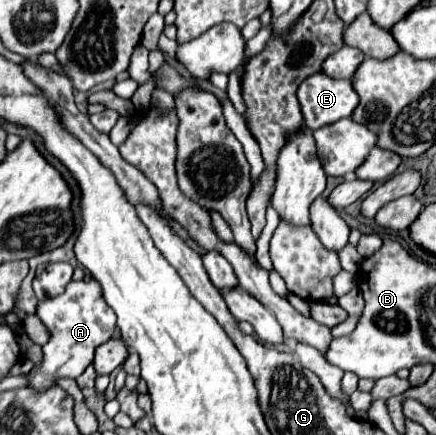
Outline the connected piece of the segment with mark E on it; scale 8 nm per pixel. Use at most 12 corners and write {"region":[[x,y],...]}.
{"region":[[313,74],[297,98],[313,130],[351,116],[359,104],[351,80]]}

